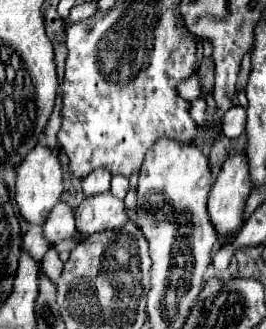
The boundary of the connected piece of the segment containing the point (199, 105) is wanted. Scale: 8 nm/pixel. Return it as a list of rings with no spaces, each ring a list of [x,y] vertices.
[[[198,98],[191,102],[190,115],[198,126],[203,126],[206,119],[206,101],[203,98]]]

